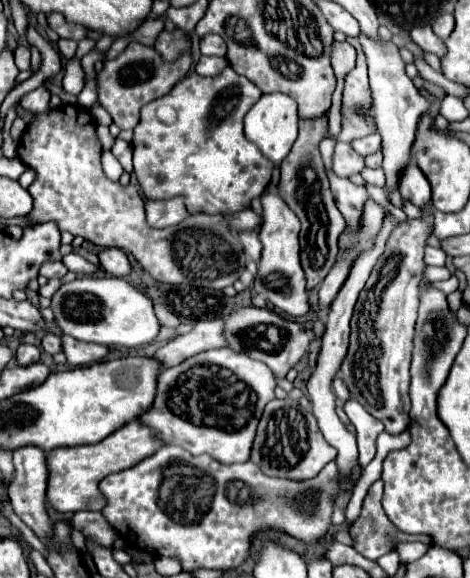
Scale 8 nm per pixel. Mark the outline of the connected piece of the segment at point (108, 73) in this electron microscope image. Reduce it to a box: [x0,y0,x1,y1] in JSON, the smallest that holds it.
[97,42,191,130]

